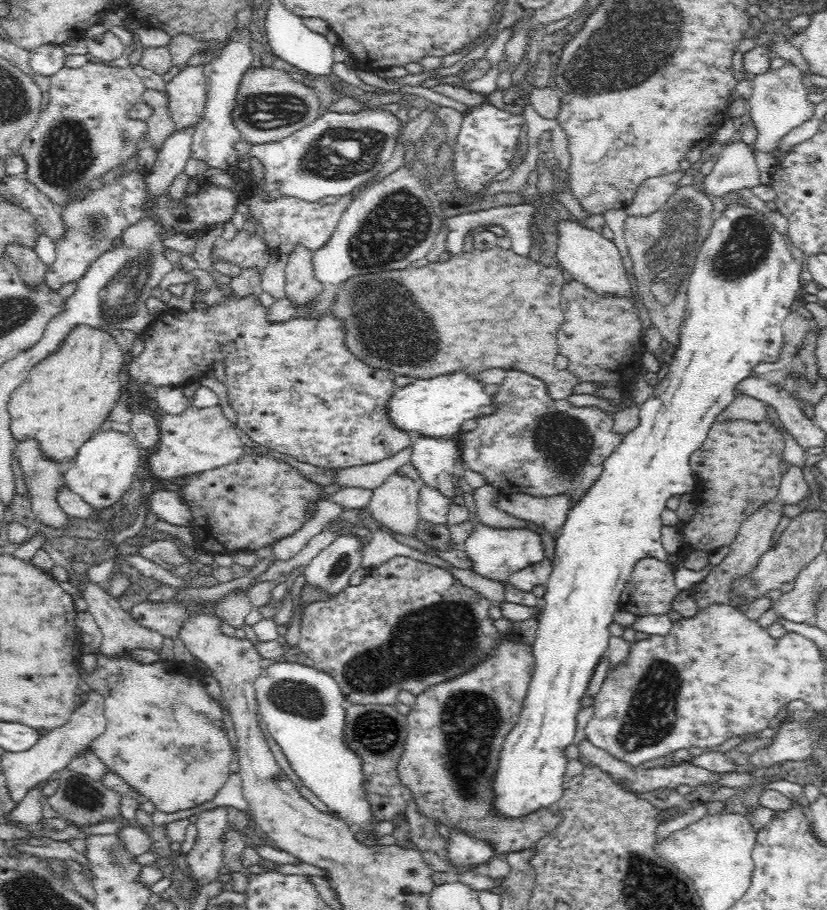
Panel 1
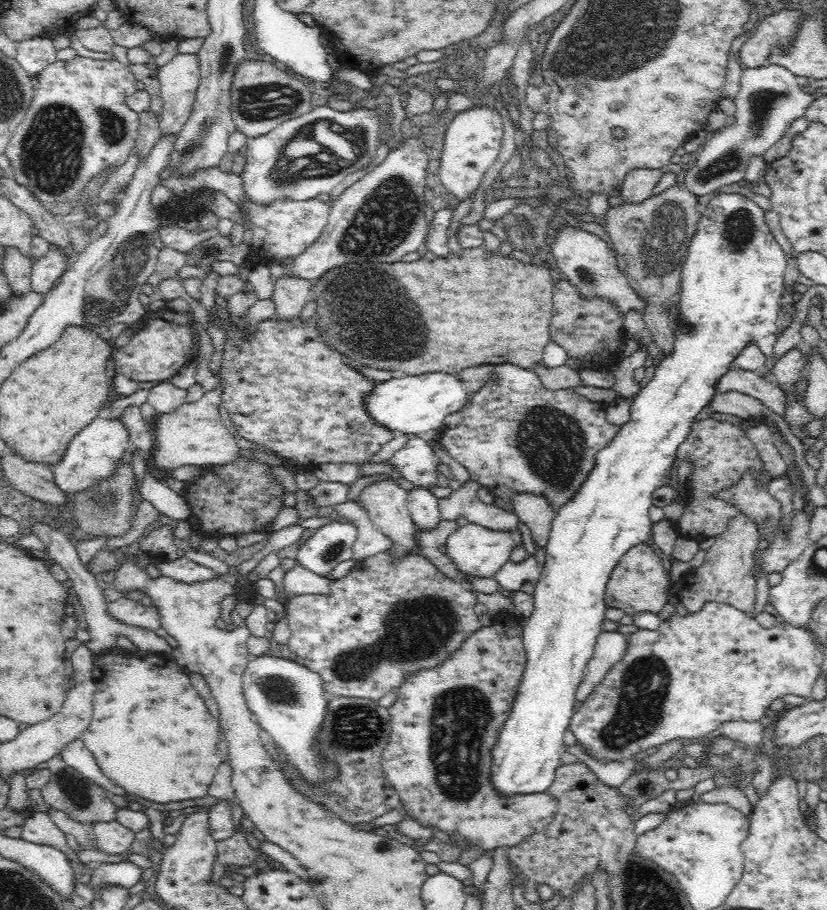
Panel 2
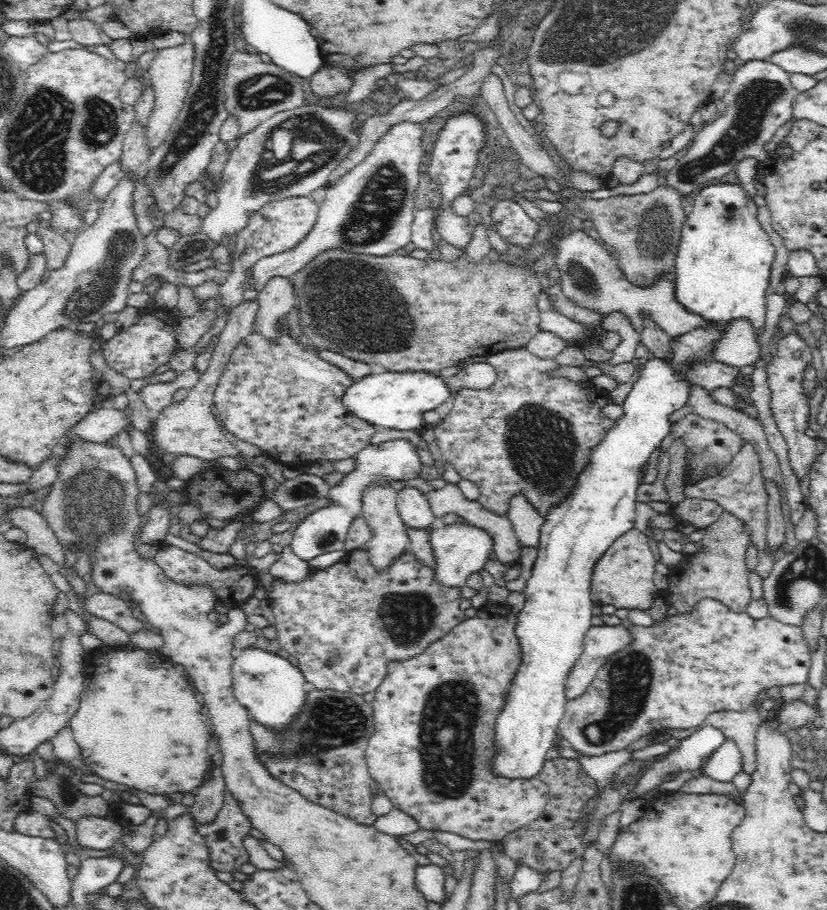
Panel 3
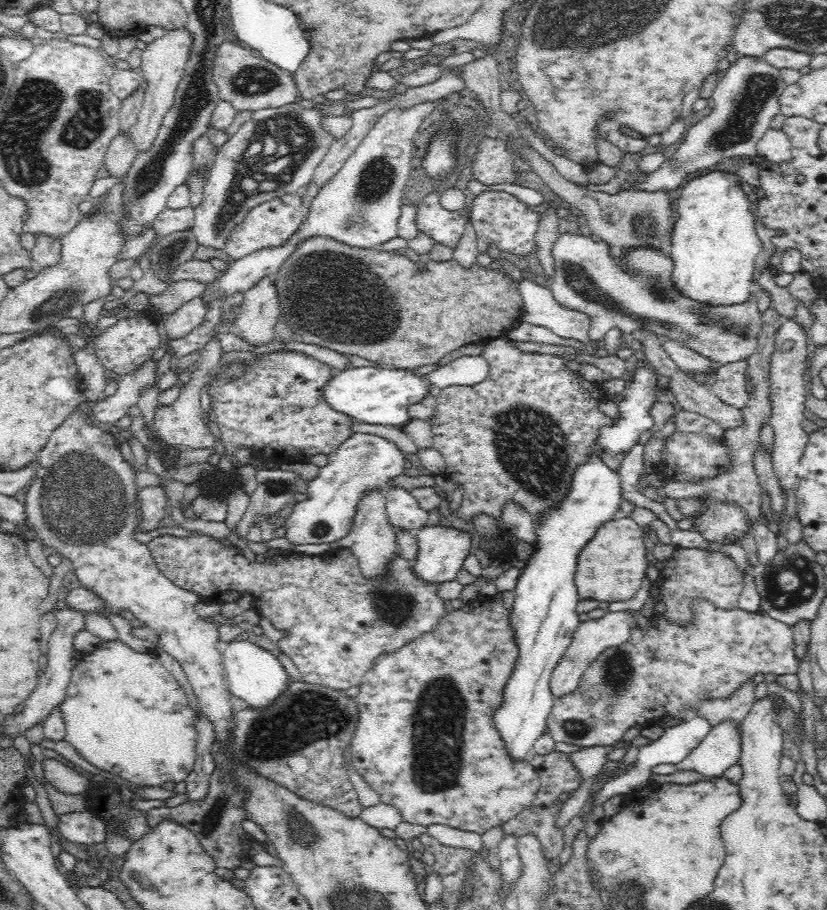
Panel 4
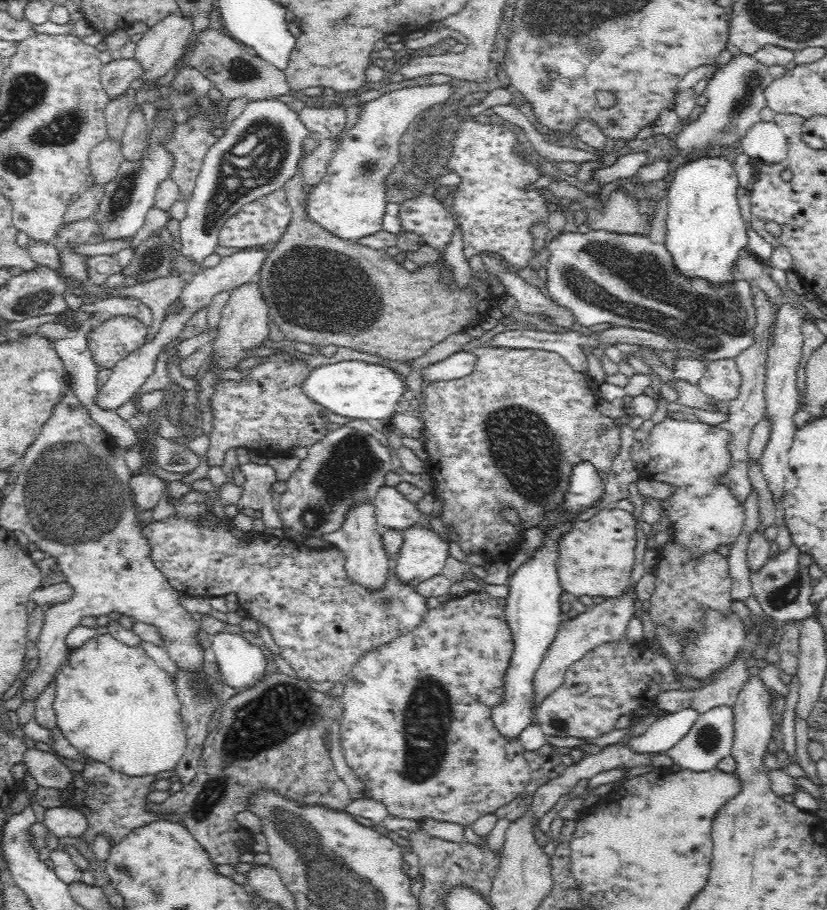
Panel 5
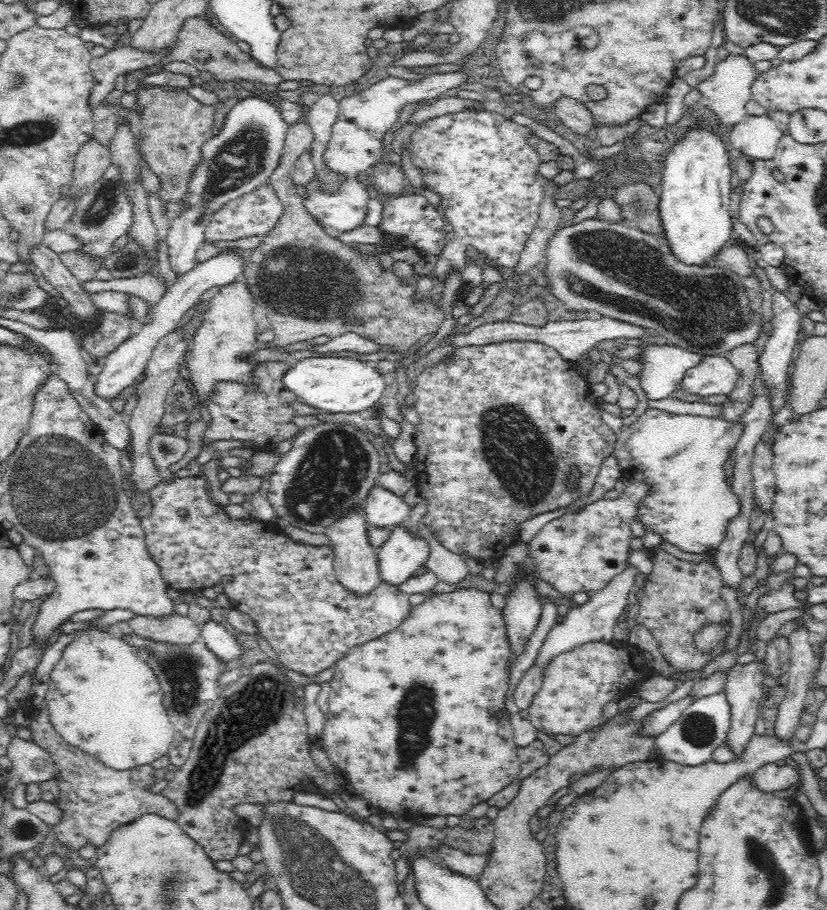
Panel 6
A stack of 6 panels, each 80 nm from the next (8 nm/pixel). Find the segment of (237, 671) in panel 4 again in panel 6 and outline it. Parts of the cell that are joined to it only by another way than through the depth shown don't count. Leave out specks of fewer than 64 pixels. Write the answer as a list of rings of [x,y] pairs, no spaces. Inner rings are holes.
[[[213,619],[206,620],[197,627],[199,640],[209,649],[212,649],[216,656],[227,662],[228,668],[233,665],[240,665],[238,660],[243,656],[245,650],[234,635]]]

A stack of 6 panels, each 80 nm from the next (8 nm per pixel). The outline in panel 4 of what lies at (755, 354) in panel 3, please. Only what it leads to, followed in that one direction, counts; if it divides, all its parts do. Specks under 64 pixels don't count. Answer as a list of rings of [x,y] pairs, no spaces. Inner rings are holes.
[[[559,233],[552,246],[554,258],[554,274],[547,280],[546,286],[550,289],[556,302],[566,308],[577,310],[588,318],[588,334],[590,336],[602,336],[606,330],[598,330],[602,326],[623,330],[632,334],[636,331],[647,330],[662,338],[672,339],[684,344],[694,352],[705,356],[710,361],[724,364],[734,361],[743,361],[756,347],[757,334],[763,328],[763,317],[758,311],[757,298],[753,293],[745,301],[739,303],[706,303],[700,299],[694,299],[686,293],[682,293],[676,283],[672,282],[673,260],[662,249],[652,247],[652,262],[646,260],[642,268],[642,276],[626,275],[625,269],[614,263],[614,256],[608,241],[601,238],[593,240],[592,237],[580,235],[580,233]]]

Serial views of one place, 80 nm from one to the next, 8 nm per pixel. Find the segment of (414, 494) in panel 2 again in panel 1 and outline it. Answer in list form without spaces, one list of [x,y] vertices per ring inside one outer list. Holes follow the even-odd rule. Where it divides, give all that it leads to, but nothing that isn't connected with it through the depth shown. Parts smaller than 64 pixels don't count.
[[[429,486],[420,487],[416,501],[418,501],[416,511],[418,511],[421,520],[426,520],[426,523],[432,525],[445,525],[447,523],[448,506],[453,502],[450,498],[442,495],[439,490]]]

